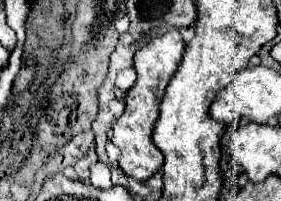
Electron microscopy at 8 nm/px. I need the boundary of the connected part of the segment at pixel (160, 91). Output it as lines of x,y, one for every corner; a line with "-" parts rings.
169,29
165,35
151,39
145,47
141,47
135,53
135,71
137,71
137,81
135,85
127,91
125,99
125,111
119,119
113,121
113,145
121,149
119,155
119,167
127,177
133,177
141,183
145,183
153,173
157,173
163,167
163,153
155,147
151,135
153,135
153,125
159,117
159,103
165,95
165,87
173,73
177,71
181,63
181,55
185,49
185,41
179,33
179,29

